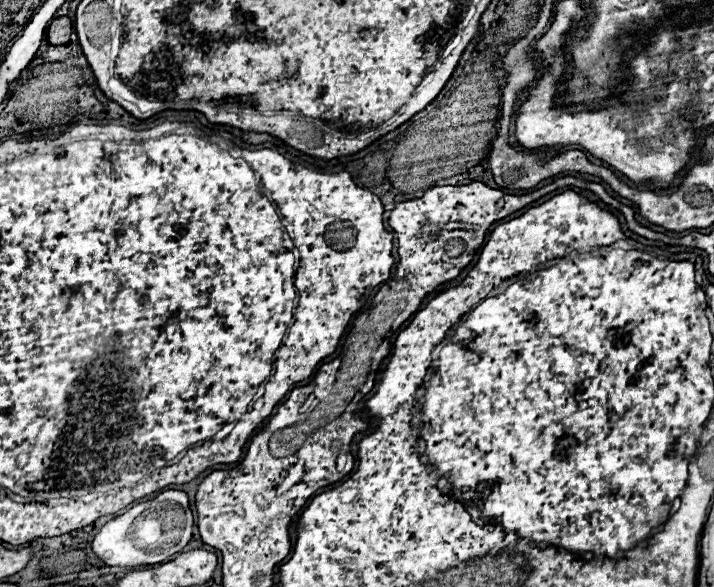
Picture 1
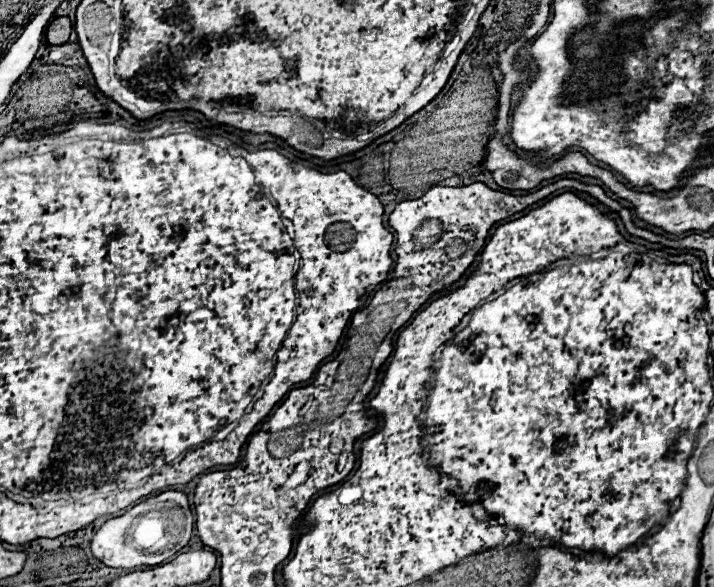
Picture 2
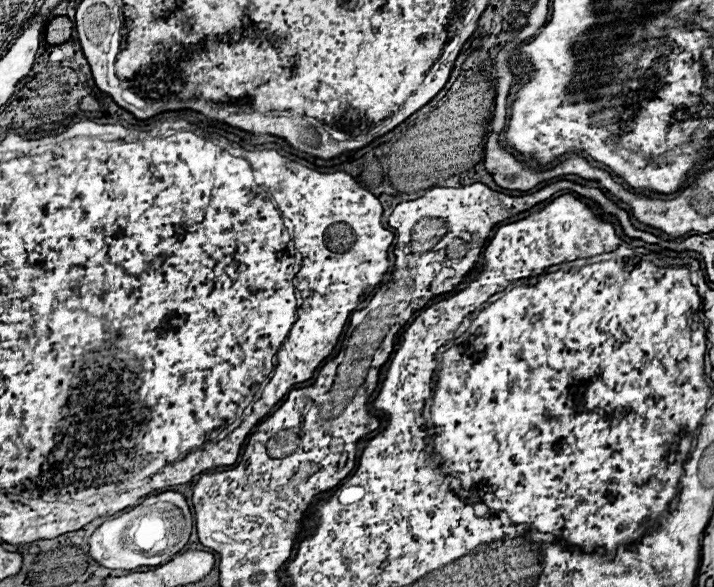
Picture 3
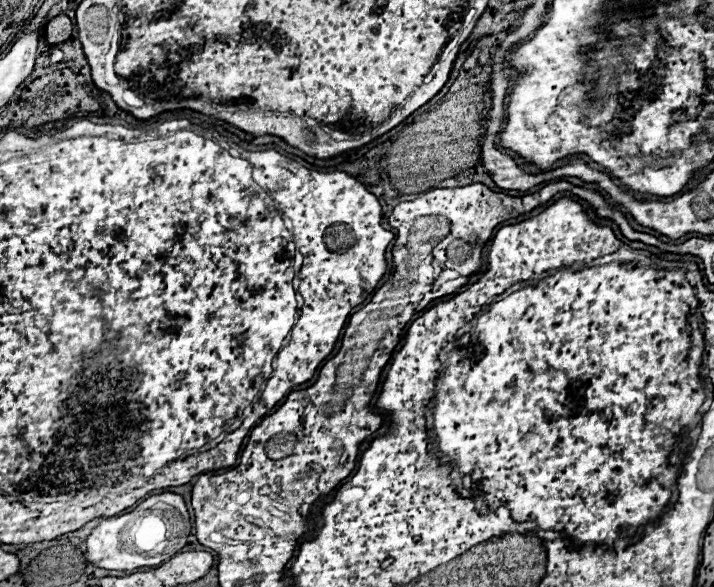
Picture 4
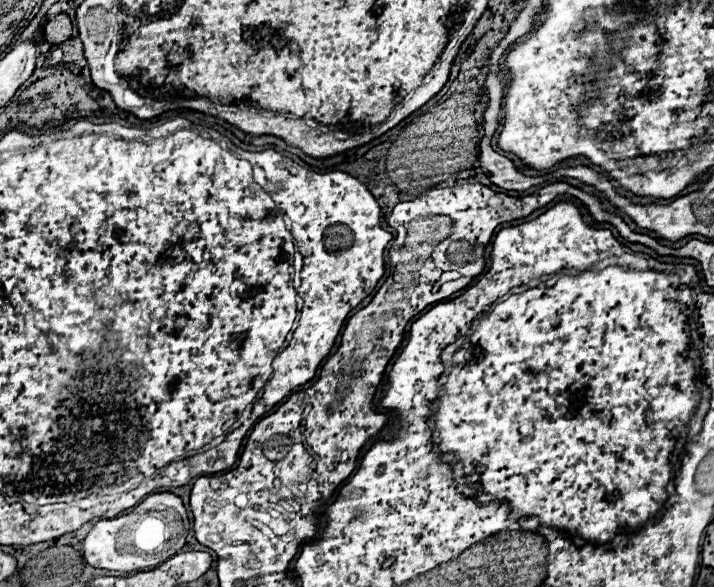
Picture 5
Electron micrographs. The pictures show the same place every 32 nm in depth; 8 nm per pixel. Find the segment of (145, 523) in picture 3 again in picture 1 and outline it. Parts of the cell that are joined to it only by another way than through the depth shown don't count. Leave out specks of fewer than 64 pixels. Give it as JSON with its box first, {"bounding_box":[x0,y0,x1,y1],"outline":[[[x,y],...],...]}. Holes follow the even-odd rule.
{"bounding_box":[92,490,194,568],"outline":[[[166,490],[152,500],[136,504],[126,514],[112,518],[102,526],[102,530],[92,540],[94,554],[106,566],[134,568],[142,564],[158,564],[168,560],[172,554],[180,552],[192,538],[194,514],[186,492]]]}

